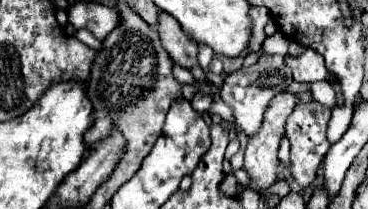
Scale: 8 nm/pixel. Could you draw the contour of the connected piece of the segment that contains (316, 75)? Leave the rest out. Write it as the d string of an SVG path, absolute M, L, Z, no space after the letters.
M307 49L299 57L285 57L285 61L291 67L295 81L303 81L303 83L327 81L327 77L331 75L325 67L323 57L319 53L315 53L313 49Z

